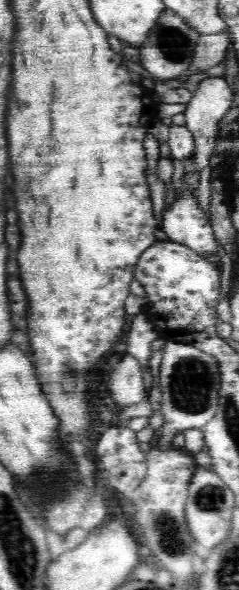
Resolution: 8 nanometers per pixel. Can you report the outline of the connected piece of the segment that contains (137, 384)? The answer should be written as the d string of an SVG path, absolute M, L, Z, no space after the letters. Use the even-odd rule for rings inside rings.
M124 355L113 361L113 369L110 377L110 395L116 404L123 406L134 405L140 403L145 396L145 387L143 381L142 366L138 363L137 359L130 355Z

